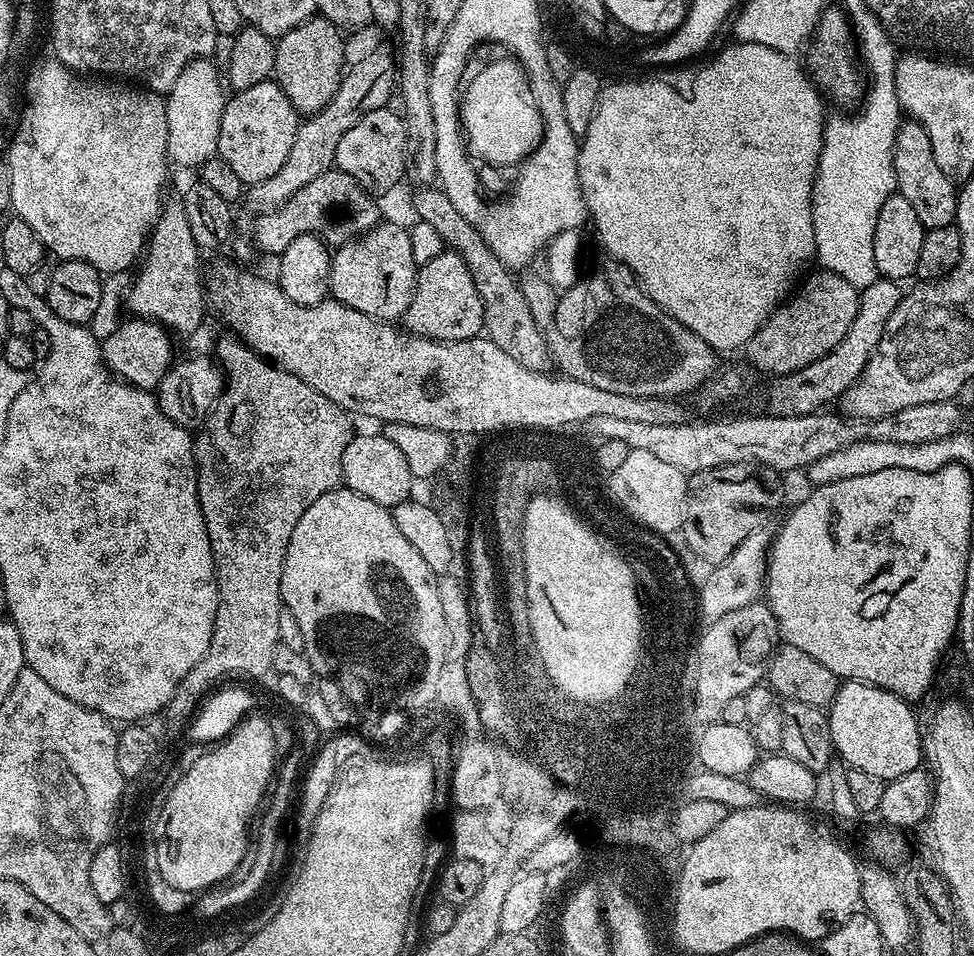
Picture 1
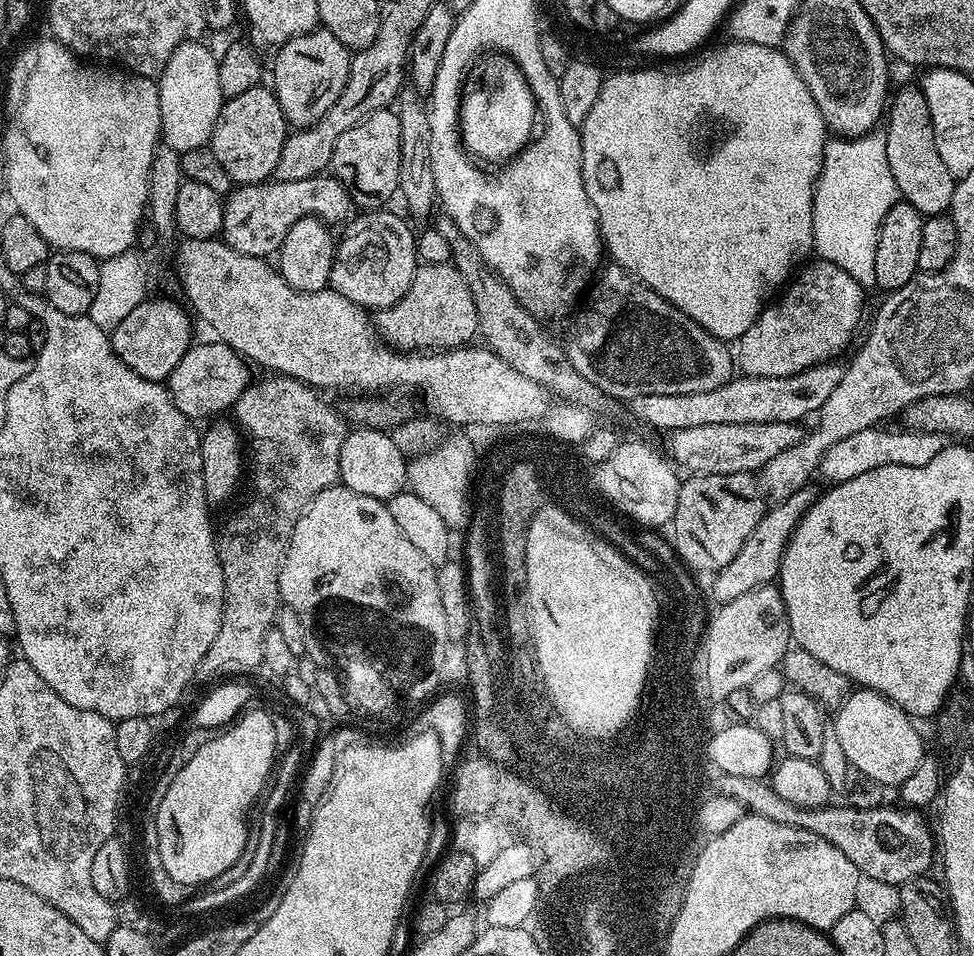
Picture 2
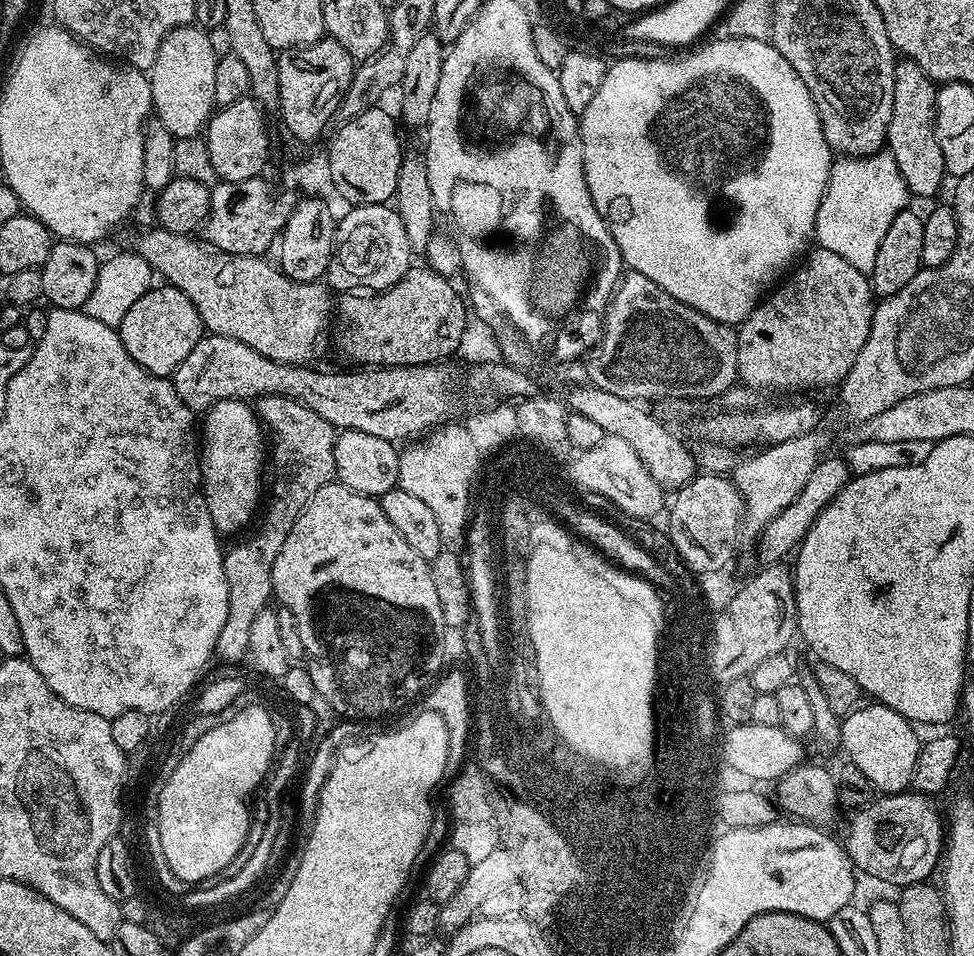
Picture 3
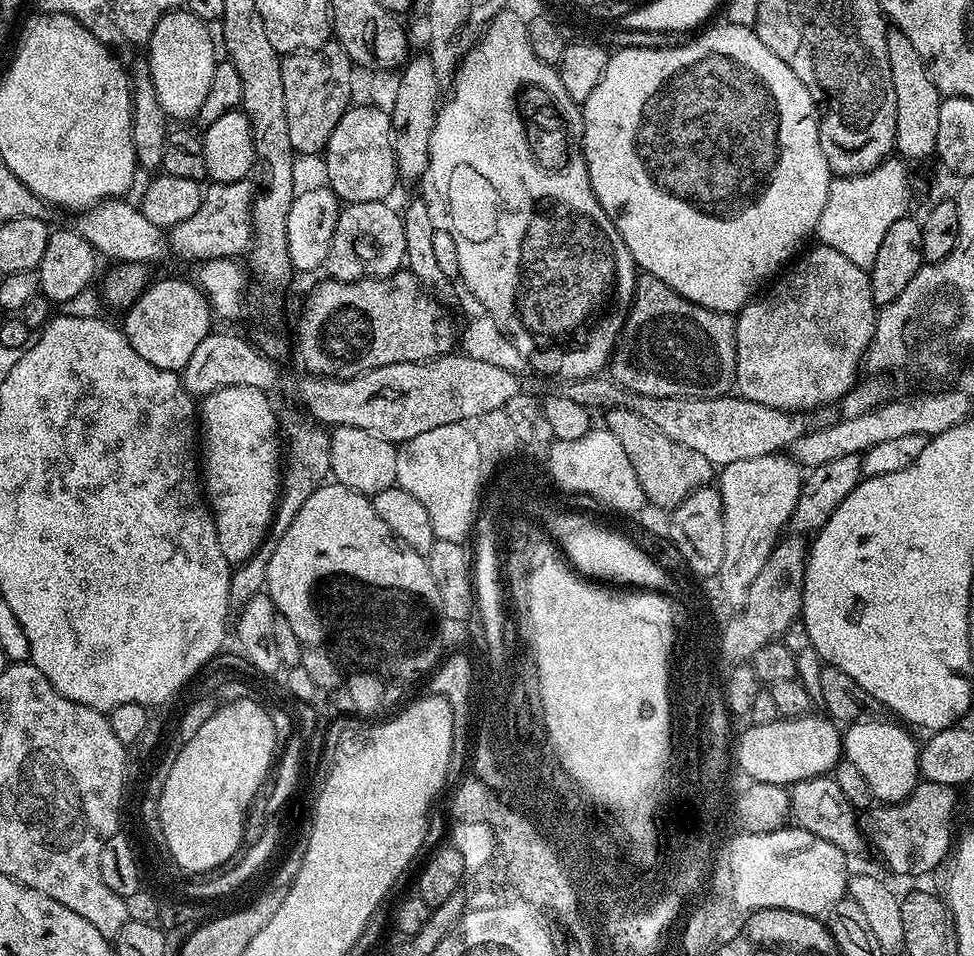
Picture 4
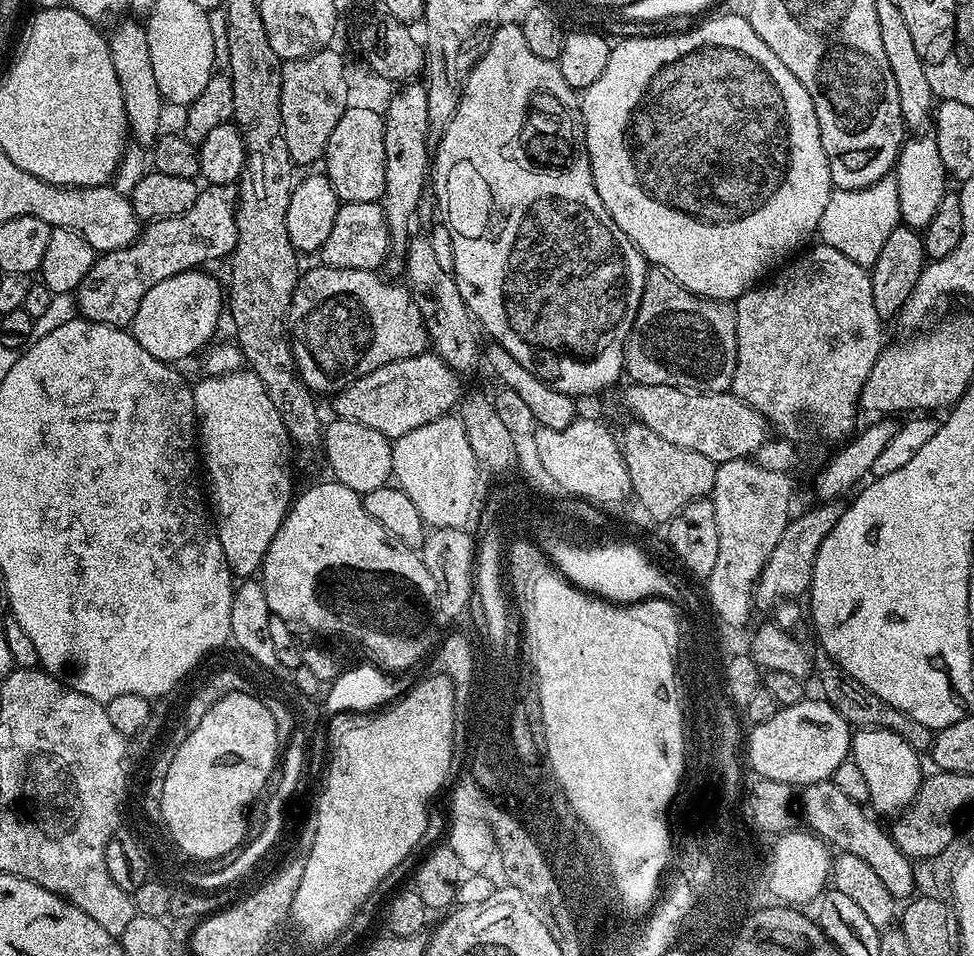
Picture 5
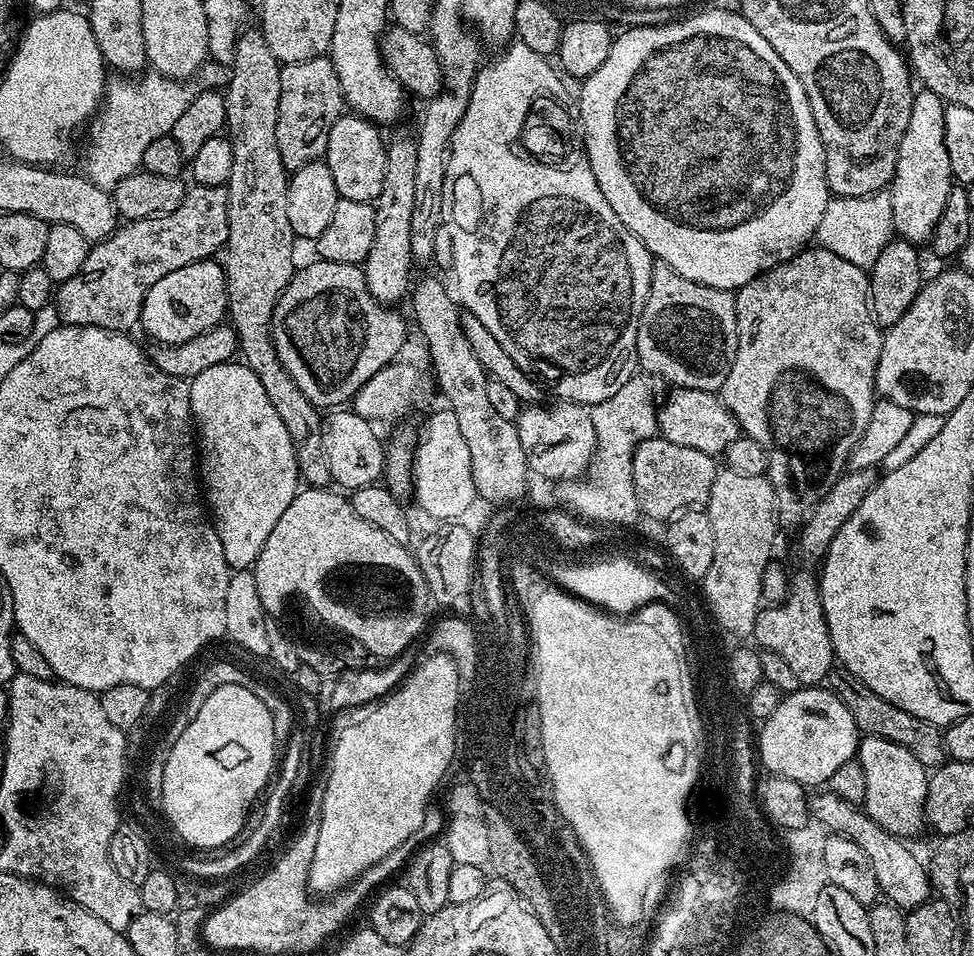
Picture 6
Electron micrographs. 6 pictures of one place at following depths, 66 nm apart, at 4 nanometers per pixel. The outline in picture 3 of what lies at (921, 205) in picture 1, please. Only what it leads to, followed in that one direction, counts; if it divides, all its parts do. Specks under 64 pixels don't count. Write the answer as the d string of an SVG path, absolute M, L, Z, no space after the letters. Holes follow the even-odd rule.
M907 58L901 59L899 63L897 63L896 69L894 70L894 110L890 110L890 126L888 127L886 150L890 154L894 154L894 162L898 164L898 170L902 174L908 191L913 197L934 195L935 192L939 190L940 183L946 180L944 159L942 158L942 146L938 146L938 138L936 137L936 90L937 85L928 77L926 70L922 70L922 66L918 66L915 62Z

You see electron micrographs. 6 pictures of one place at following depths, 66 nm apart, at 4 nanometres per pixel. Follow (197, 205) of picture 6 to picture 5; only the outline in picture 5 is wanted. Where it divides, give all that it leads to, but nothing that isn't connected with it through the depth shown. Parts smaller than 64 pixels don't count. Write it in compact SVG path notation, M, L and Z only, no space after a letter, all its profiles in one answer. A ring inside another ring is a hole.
M209 184L196 194L194 206L186 214L145 223L138 239L122 250L97 255L86 278L74 293L81 317L111 328L127 329L150 286L158 286L174 274L208 266L211 260L231 257L236 249L236 184Z

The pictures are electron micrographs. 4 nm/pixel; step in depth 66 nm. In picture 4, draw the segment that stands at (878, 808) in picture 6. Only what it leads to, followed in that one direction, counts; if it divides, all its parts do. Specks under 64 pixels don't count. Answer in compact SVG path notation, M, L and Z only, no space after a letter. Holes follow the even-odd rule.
M861 718L843 729L842 756L843 759L854 762L854 766L858 766L877 801L885 805L897 804L907 799L921 779L918 740L908 733L911 731L907 727L891 719L872 719L876 718Z

